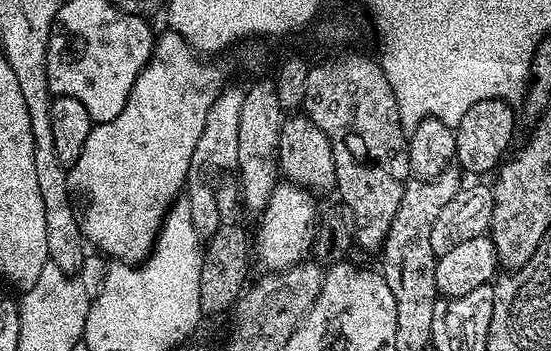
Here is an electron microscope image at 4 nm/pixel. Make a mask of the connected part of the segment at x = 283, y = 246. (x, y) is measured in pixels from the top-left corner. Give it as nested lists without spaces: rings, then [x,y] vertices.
[[[280,182],[276,184],[275,189],[267,208],[261,214],[263,220],[259,224],[259,237],[253,240],[253,252],[264,264],[264,269],[278,270],[281,268],[291,268],[300,263],[303,256],[308,254],[312,247],[313,229],[316,227],[315,204],[308,198],[304,191],[290,182]]]

